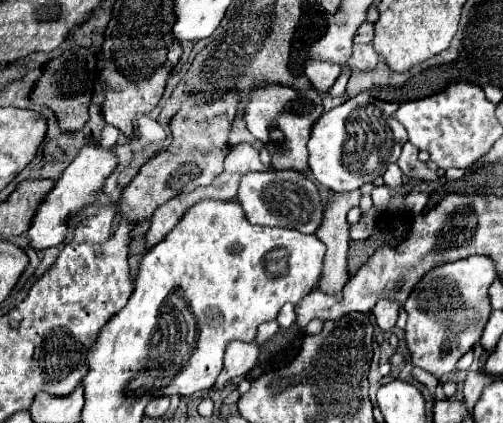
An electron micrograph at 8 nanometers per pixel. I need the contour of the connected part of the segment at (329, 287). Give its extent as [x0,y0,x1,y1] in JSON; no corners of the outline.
[316,190,361,298]

